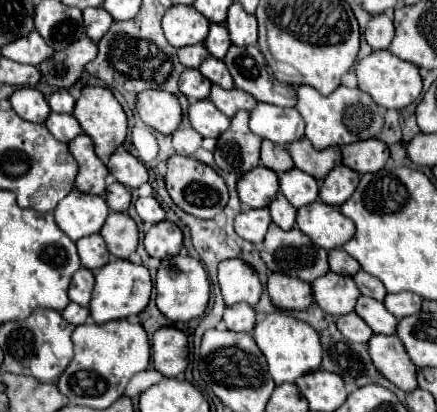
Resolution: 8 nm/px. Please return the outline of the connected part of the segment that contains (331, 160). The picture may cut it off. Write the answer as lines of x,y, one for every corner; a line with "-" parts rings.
307,138
295,140
287,146
295,166
317,180
323,180
335,166
341,164
341,148
331,146
331,150
315,150

